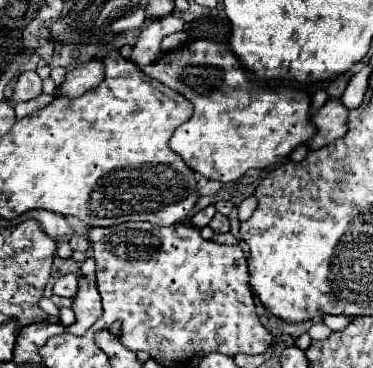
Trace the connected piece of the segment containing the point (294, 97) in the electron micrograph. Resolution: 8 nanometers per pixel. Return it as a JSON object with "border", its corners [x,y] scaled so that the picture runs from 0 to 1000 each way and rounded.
{"border":[[[525,109],[499,114],[477,136],[434,147],[418,168],[381,185],[381,196],[440,234],[488,255],[520,288],[520,310],[504,332],[472,348],[450,397],[499,440],[499,451],[558,489],[584,489],[595,500],[643,489],[676,457],[718,457],[718,446],[740,446],[772,418],[826,386],[847,348],[831,332],[831,277],[820,245],[745,234],[745,239],[692,239],[660,190],[611,185],[611,147],[590,147],[590,125],[568,109]]]}

